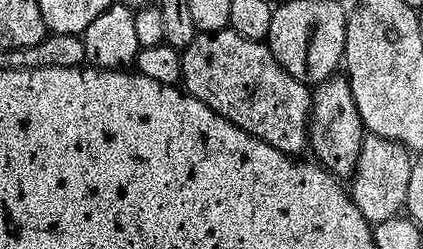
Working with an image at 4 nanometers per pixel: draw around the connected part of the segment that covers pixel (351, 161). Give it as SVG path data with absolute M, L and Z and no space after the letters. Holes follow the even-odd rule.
M337 73L331 79L315 84L312 91L312 109L308 120L308 143L316 150L315 158L325 171L337 177L356 174L356 162L364 146L366 132L364 122L354 101L347 78ZM345 175L345 176L344 176Z

